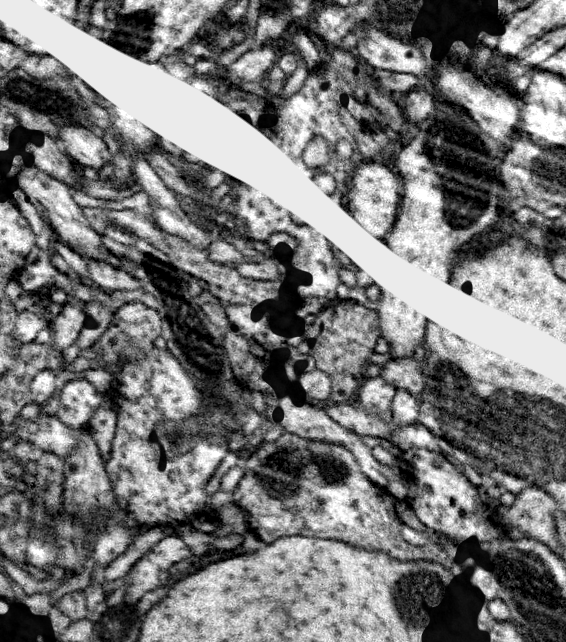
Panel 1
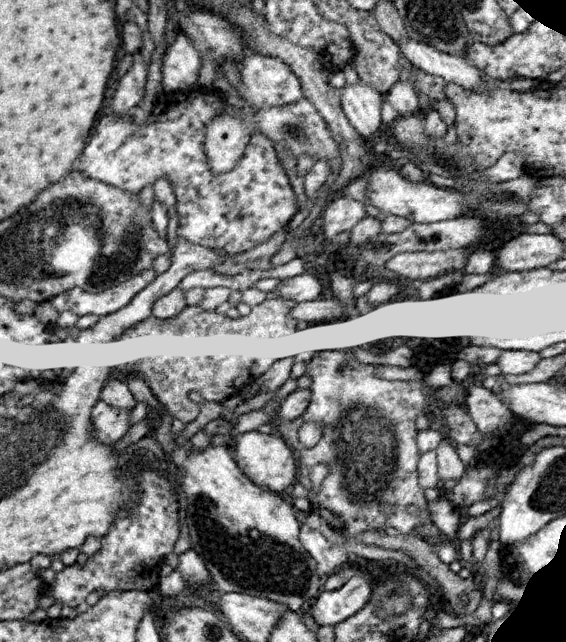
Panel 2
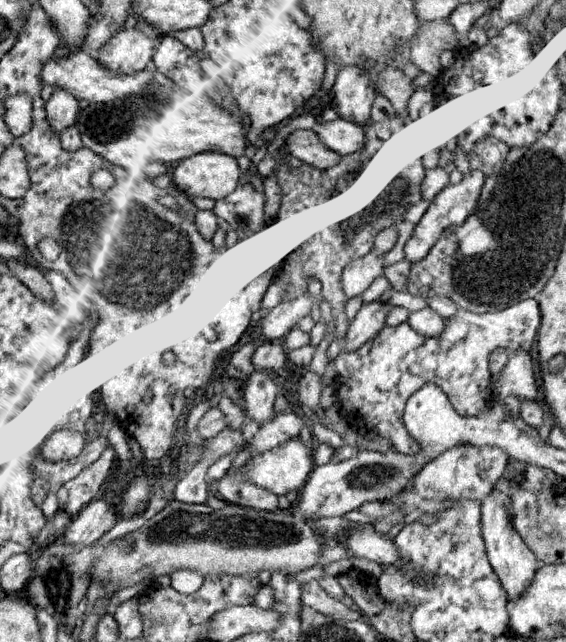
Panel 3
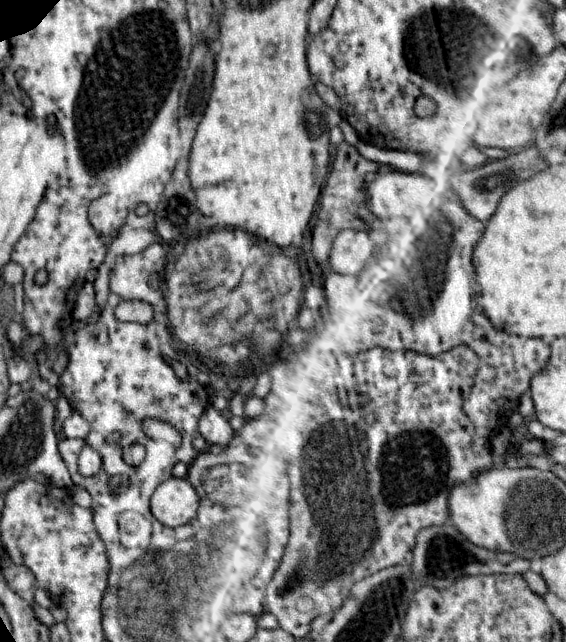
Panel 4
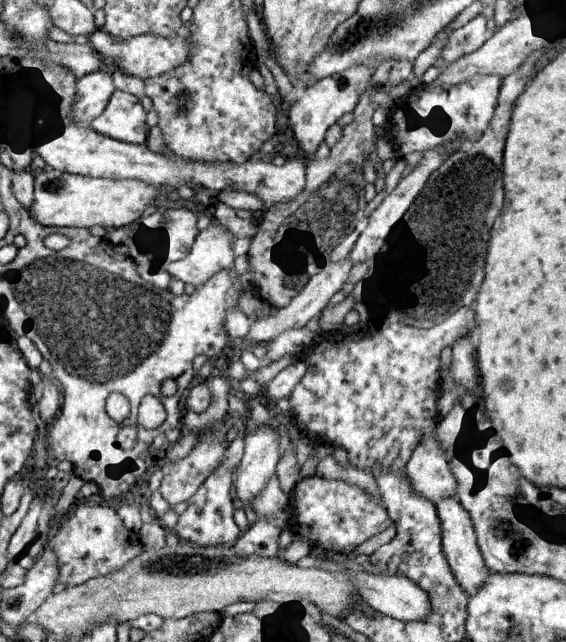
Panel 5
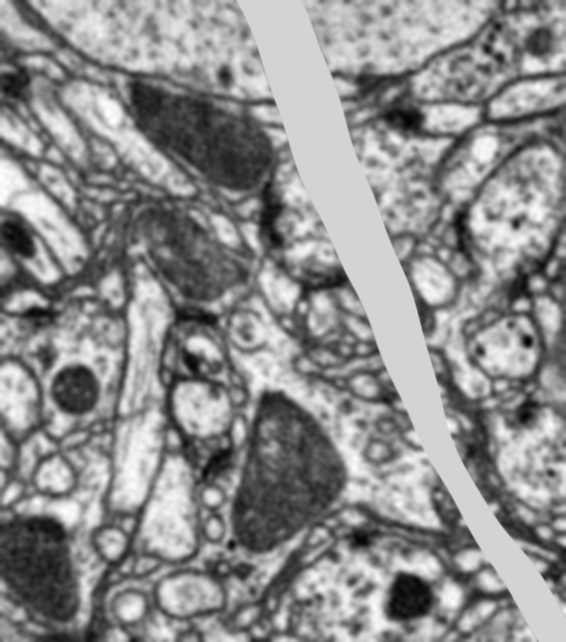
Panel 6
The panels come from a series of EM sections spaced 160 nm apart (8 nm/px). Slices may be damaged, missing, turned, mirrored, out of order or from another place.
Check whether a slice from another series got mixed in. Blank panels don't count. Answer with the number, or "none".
4

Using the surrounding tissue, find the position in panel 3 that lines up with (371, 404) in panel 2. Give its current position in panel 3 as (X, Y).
(153, 287)

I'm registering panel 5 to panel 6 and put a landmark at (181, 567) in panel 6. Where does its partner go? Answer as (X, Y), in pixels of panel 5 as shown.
(5, 216)

